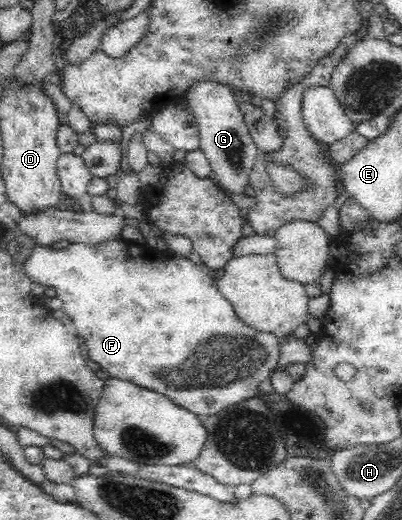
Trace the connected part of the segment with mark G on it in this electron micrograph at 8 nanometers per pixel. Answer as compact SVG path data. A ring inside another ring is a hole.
M201 78L201 81L191 84L183 92L176 104L178 103L184 103L198 122L201 149L211 163L215 180L220 182L217 186L223 191L223 195L230 197L231 194L243 192L243 186L249 184L249 174L257 161L259 151L251 139L237 96L231 94L228 86Z

